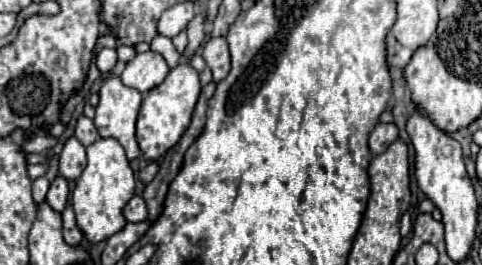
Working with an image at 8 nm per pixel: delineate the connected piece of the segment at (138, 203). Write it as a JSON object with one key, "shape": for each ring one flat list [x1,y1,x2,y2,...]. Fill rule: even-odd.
{"shape":[[132,197,128,201,128,205,124,207,124,217,130,221,130,223,142,223,148,219,148,209,146,209,146,203,142,197]]}

